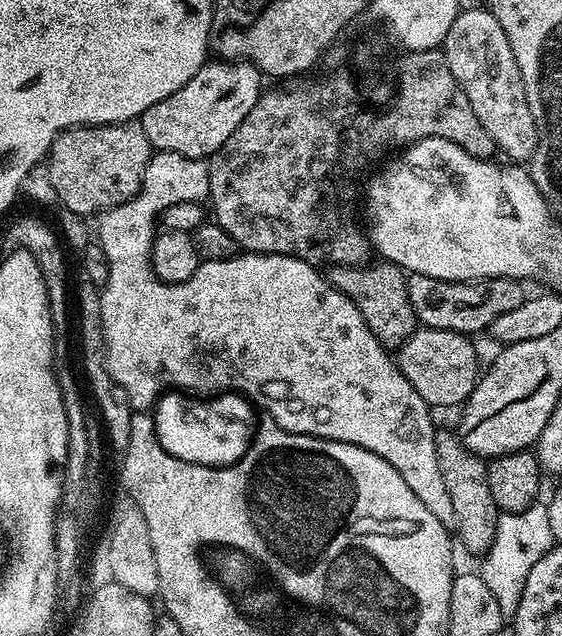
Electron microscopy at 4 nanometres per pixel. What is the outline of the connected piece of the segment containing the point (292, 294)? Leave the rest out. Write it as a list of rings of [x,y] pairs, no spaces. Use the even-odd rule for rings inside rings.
[[[155,152],[151,156],[148,167],[144,173],[140,191],[132,199],[112,207],[108,211],[97,214],[98,237],[97,244],[101,245],[104,255],[108,259],[108,283],[101,286],[100,292],[100,315],[102,326],[106,336],[106,369],[112,375],[112,379],[124,391],[130,400],[130,406],[135,411],[146,411],[158,401],[167,391],[181,391],[189,395],[215,395],[221,393],[241,394],[249,399],[259,410],[265,411],[274,422],[284,427],[290,433],[303,433],[309,437],[323,437],[326,441],[339,441],[340,443],[352,443],[380,455],[380,459],[387,461],[412,487],[412,491],[440,519],[440,523],[447,527],[457,526],[456,511],[452,508],[452,499],[448,495],[448,487],[444,487],[444,475],[440,475],[440,463],[436,459],[436,439],[434,434],[436,426],[430,418],[432,409],[426,405],[424,399],[417,394],[416,388],[405,378],[398,368],[395,358],[387,349],[368,331],[368,323],[364,323],[364,315],[356,311],[356,303],[352,303],[350,297],[346,297],[336,287],[330,285],[325,276],[322,277],[315,266],[309,265],[295,257],[284,255],[272,255],[271,253],[246,253],[237,257],[229,257],[223,261],[203,260],[198,266],[196,275],[192,279],[184,279],[184,283],[168,283],[162,281],[157,275],[150,262],[150,249],[154,246],[156,226],[164,210],[168,207],[176,207],[176,203],[192,201],[202,203],[210,196],[210,167],[201,157],[185,157],[175,153]]]

